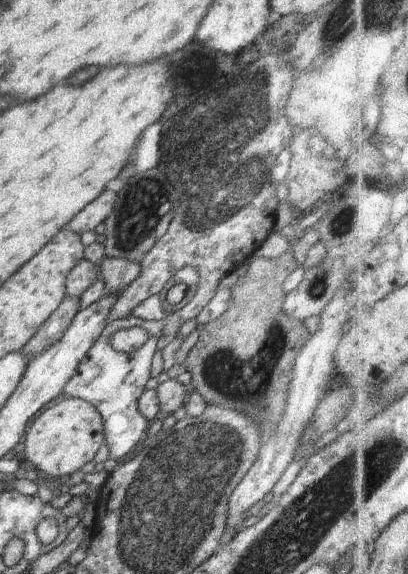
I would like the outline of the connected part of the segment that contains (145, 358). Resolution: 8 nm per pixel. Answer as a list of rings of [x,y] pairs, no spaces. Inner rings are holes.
[[[128,316],[108,323],[96,343],[86,353],[86,357],[78,364],[76,373],[64,386],[63,393],[68,398],[80,398],[91,403],[102,416],[105,427],[105,442],[108,443],[109,460],[126,457],[144,431],[148,429],[148,420],[138,409],[138,398],[145,392],[146,383],[150,379],[150,366],[152,357],[160,348],[163,335],[163,322],[161,320],[143,320],[136,316]],[[141,327],[148,332],[148,341],[130,353],[116,351],[111,344],[111,337],[120,330]]]

